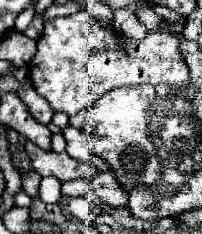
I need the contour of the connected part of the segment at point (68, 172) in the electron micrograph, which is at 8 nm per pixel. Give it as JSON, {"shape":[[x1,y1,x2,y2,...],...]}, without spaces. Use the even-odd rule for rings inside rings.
{"shape":[[26,140,26,152,32,160,34,170,40,176,56,176,58,180,64,182,64,180,74,180,74,178,90,180,98,172,92,164,84,164,84,162,68,156,66,152,58,154,54,150,42,150,30,140]]}

